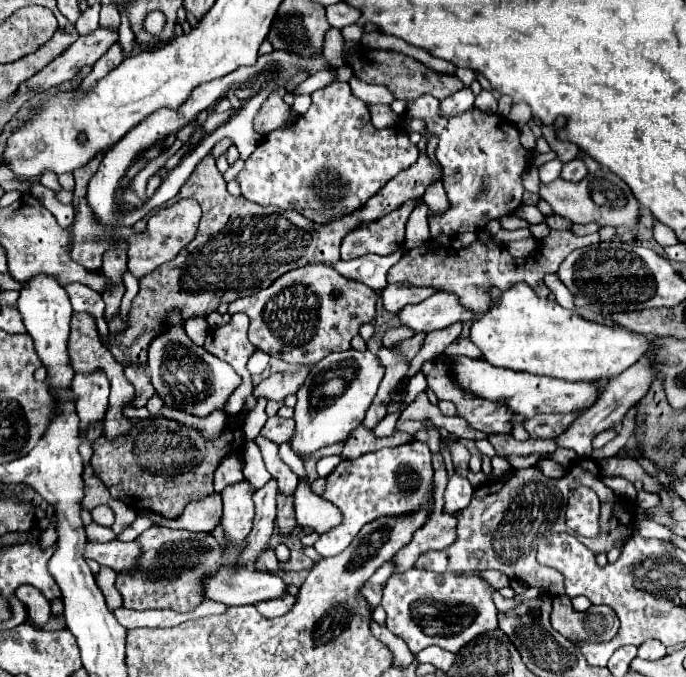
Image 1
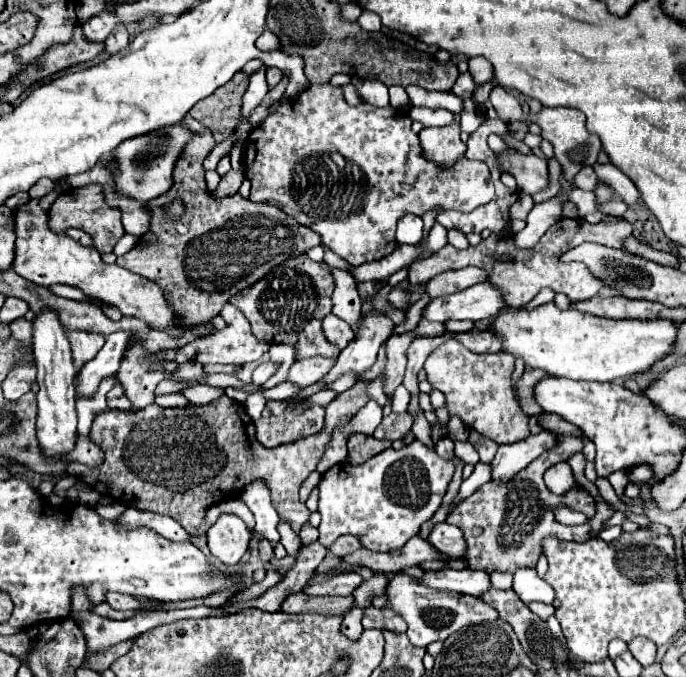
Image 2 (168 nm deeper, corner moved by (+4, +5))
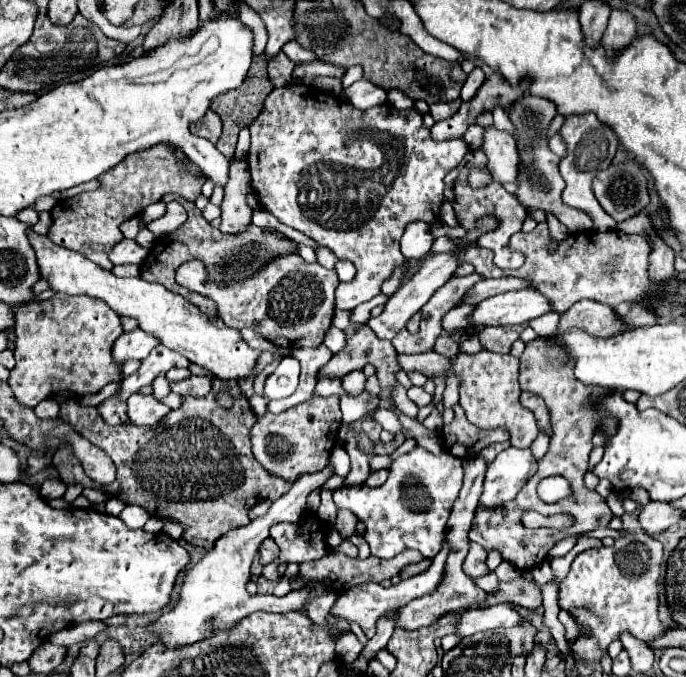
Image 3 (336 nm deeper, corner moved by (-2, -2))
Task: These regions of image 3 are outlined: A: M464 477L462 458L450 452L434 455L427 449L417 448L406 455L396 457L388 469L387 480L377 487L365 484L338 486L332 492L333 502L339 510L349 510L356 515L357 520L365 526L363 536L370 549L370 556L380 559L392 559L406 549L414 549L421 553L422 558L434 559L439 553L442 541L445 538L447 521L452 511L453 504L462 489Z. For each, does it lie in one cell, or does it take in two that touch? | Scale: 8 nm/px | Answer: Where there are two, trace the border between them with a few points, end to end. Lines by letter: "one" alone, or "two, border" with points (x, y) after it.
A: one

